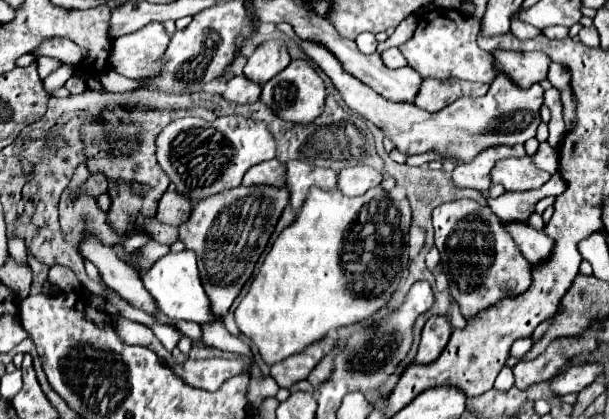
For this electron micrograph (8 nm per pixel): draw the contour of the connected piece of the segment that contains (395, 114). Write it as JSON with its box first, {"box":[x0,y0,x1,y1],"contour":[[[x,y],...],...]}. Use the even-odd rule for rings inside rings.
{"box":[278,24,542,164],"contour":[[[278,24],[278,30],[282,30],[290,40],[300,44],[306,56],[310,56],[332,80],[332,86],[340,92],[342,100],[346,106],[378,128],[384,130],[384,134],[394,142],[394,146],[412,156],[412,154],[424,154],[424,152],[438,152],[442,158],[452,158],[458,164],[460,162],[470,162],[476,154],[486,150],[488,146],[500,146],[500,144],[524,144],[526,140],[536,136],[536,128],[540,124],[540,106],[542,106],[542,86],[534,84],[530,88],[520,88],[506,78],[506,74],[498,76],[492,84],[486,96],[482,98],[458,98],[450,106],[442,108],[440,112],[426,112],[420,110],[412,102],[390,102],[388,98],[382,98],[382,94],[374,92],[370,86],[364,82],[358,82],[352,74],[346,74],[342,70],[342,64],[338,64],[338,58],[330,54],[324,46],[314,46],[314,42],[302,42],[290,30],[286,24]]]}

